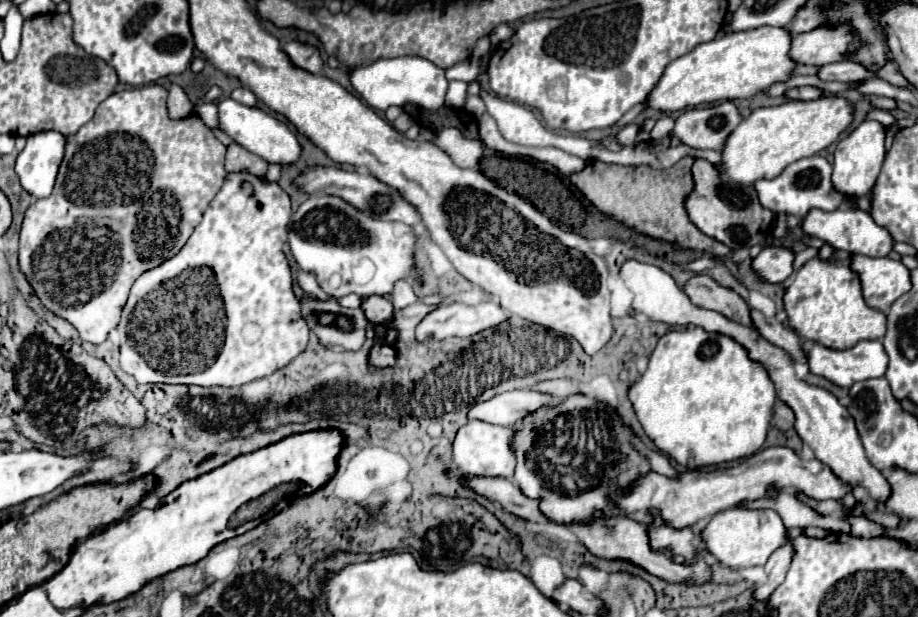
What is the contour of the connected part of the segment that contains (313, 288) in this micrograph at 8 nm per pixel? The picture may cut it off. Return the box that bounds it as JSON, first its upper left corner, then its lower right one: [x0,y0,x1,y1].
[296,272,330,300]

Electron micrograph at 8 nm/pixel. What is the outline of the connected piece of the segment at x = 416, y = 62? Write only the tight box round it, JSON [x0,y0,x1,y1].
[350,56,448,112]

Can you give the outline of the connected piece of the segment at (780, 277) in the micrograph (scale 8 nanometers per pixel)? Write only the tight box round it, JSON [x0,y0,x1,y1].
[752,246,794,282]

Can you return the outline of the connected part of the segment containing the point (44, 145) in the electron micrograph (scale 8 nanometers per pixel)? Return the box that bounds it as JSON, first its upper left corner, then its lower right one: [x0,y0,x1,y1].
[16,130,66,198]

